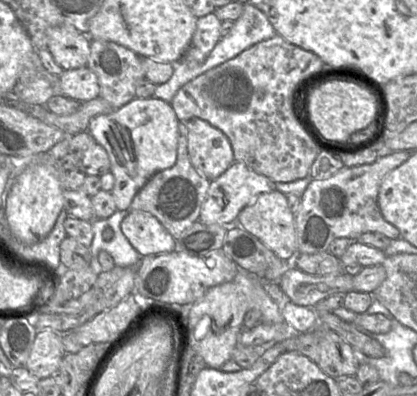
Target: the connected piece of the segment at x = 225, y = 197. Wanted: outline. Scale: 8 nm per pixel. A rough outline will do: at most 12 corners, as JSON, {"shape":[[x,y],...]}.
{"shape":[[235,160],[210,182],[199,221],[231,225],[273,180]]}

